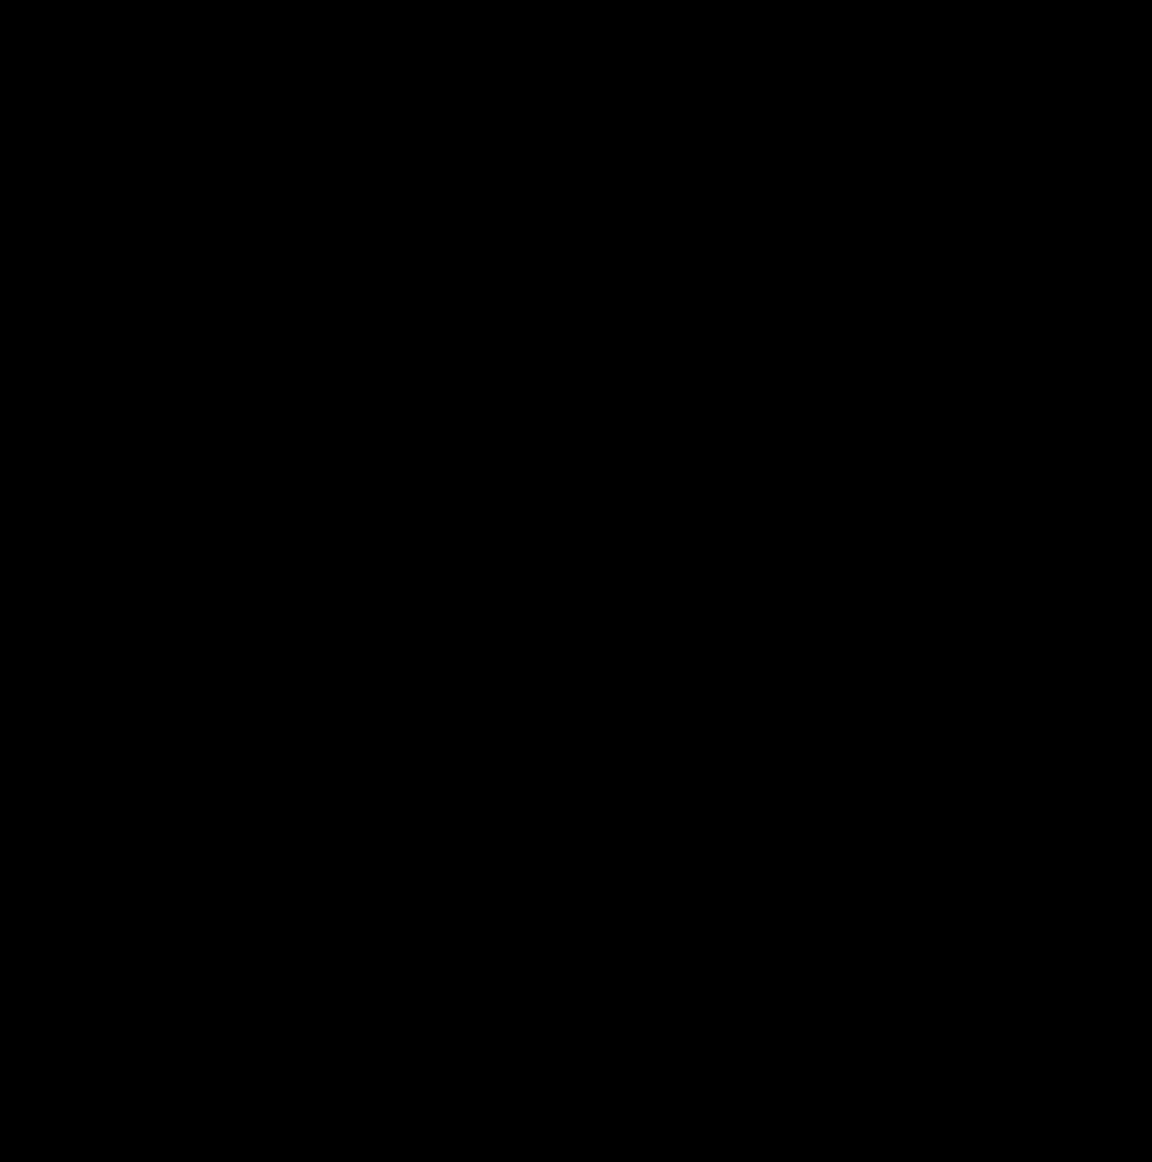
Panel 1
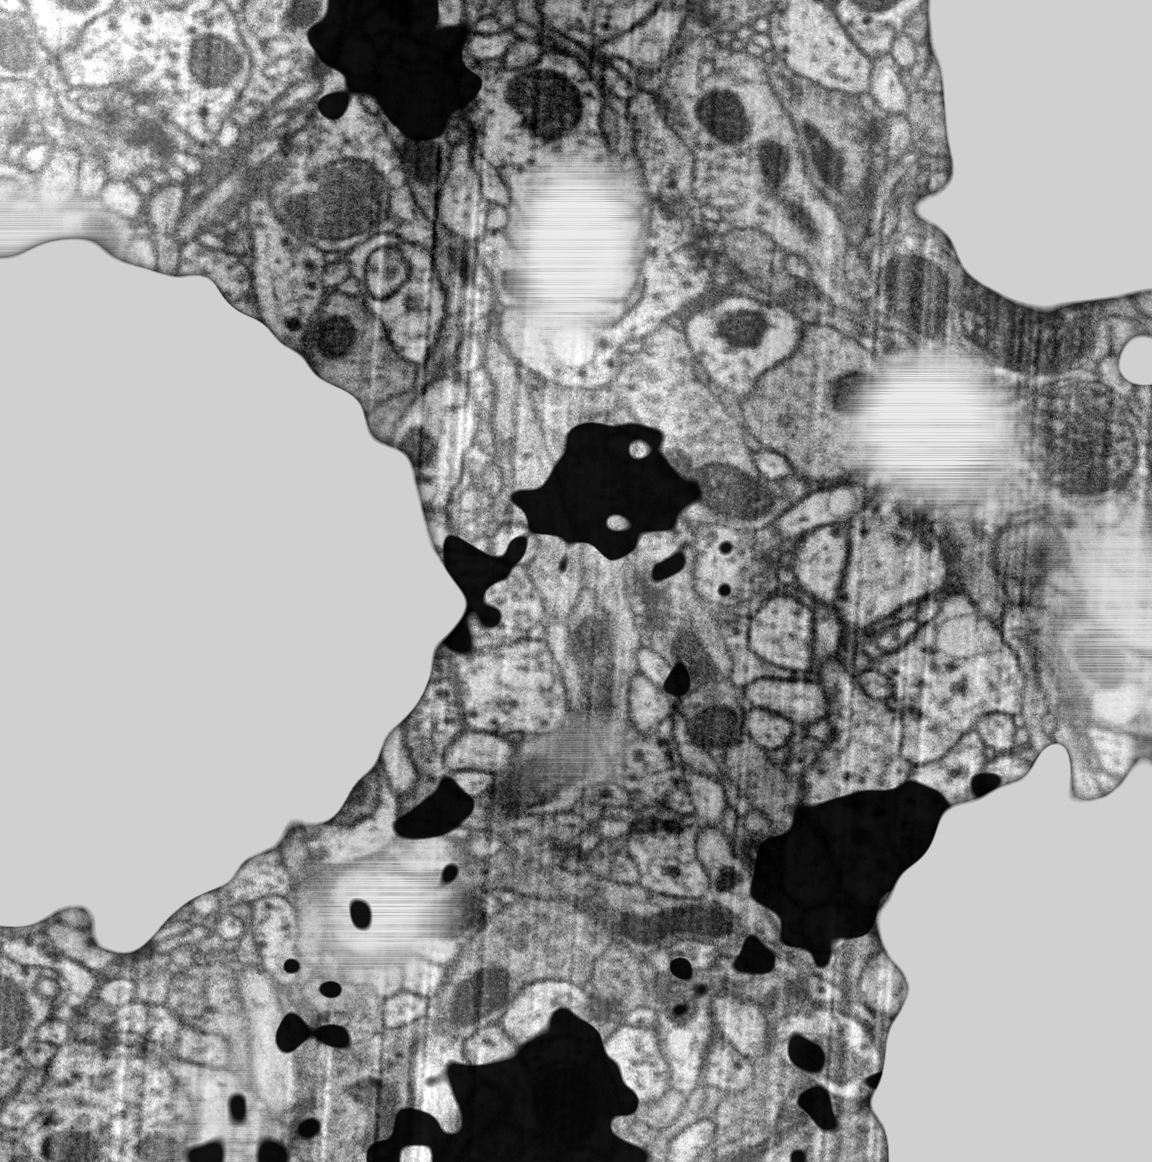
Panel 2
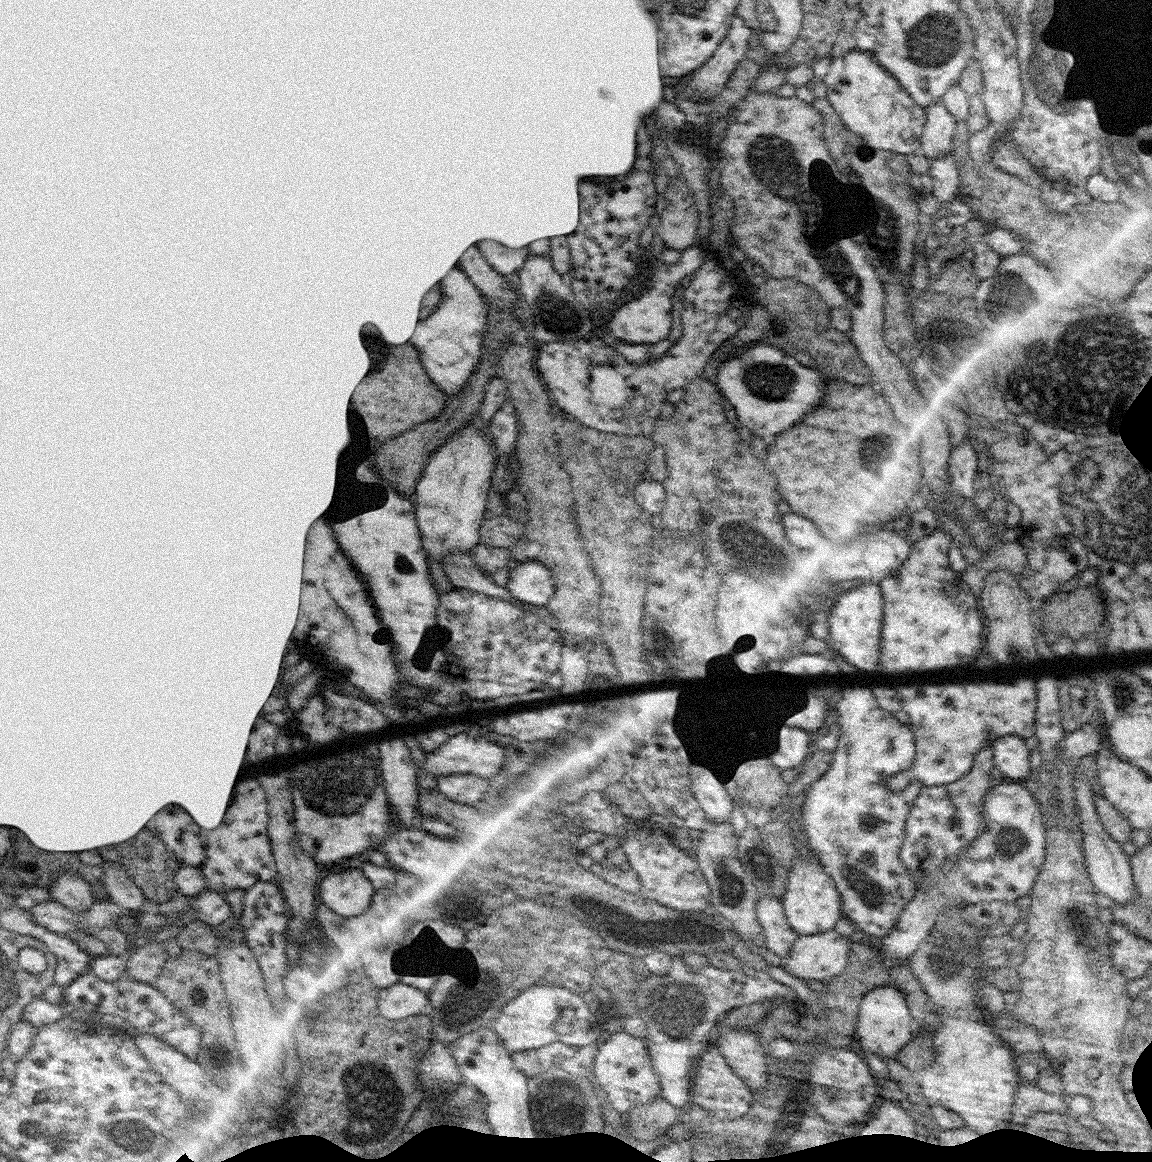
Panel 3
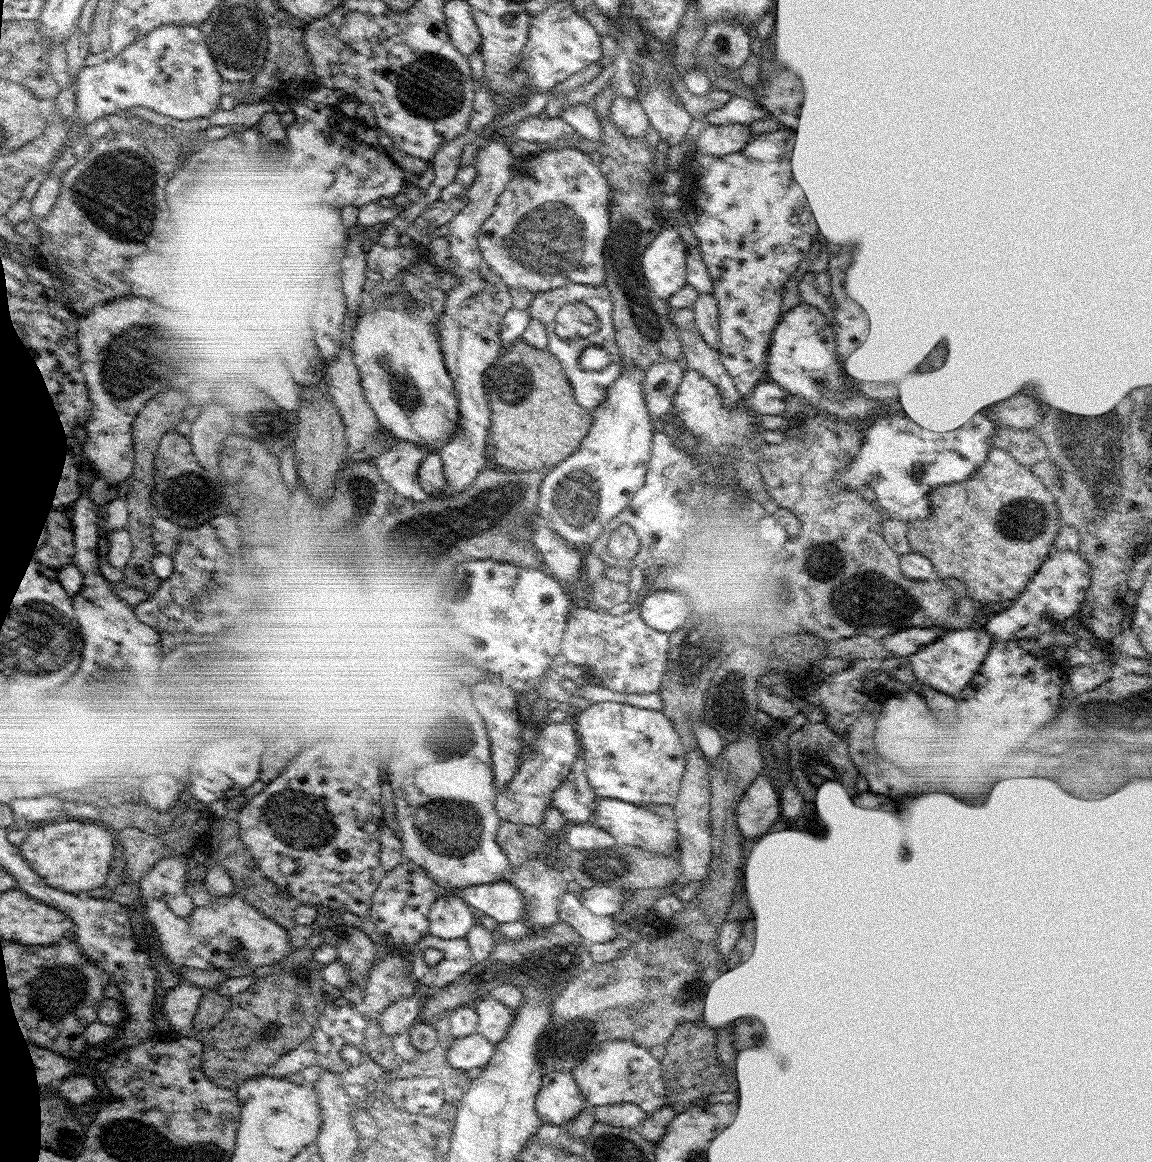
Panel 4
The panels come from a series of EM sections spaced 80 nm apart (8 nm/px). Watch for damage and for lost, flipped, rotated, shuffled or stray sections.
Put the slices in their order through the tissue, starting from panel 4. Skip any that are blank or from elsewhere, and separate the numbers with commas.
4, 2, 3

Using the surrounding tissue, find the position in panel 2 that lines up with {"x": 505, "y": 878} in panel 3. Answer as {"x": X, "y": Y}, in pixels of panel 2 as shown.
{"x": 502, "y": 883}

